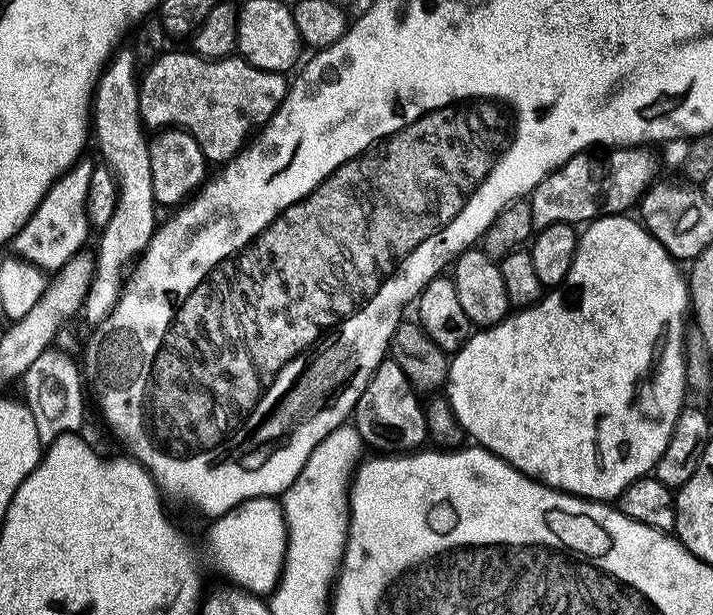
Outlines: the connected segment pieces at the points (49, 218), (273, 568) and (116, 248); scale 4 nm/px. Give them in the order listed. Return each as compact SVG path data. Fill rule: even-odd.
M82 160L56 181L30 222L13 240L12 248L18 258L46 274L58 274L85 249L83 247L92 234L88 202L95 167L93 161Z
M276 498L248 500L223 513L208 532L208 552L225 581L261 598L276 591L288 556L288 523Z
M120 50L112 57L109 65L100 77L100 86L94 97L94 140L100 143L100 152L105 156L107 167L116 174L116 182L120 185L118 210L114 210L114 218L110 218L110 226L99 233L100 254L96 256L96 277L92 283L90 294L84 303L83 319L88 319L92 326L101 326L110 318L110 314L120 304L120 294L126 288L126 273L143 256L156 237L158 205L154 198L154 173L150 171L149 133L144 121L140 118L140 84L135 54L132 50Z

